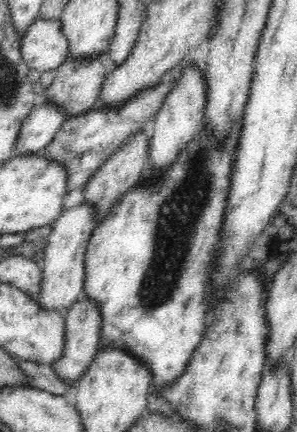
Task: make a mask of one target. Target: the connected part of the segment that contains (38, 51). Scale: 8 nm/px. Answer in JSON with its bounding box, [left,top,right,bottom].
[21,18,70,73]

